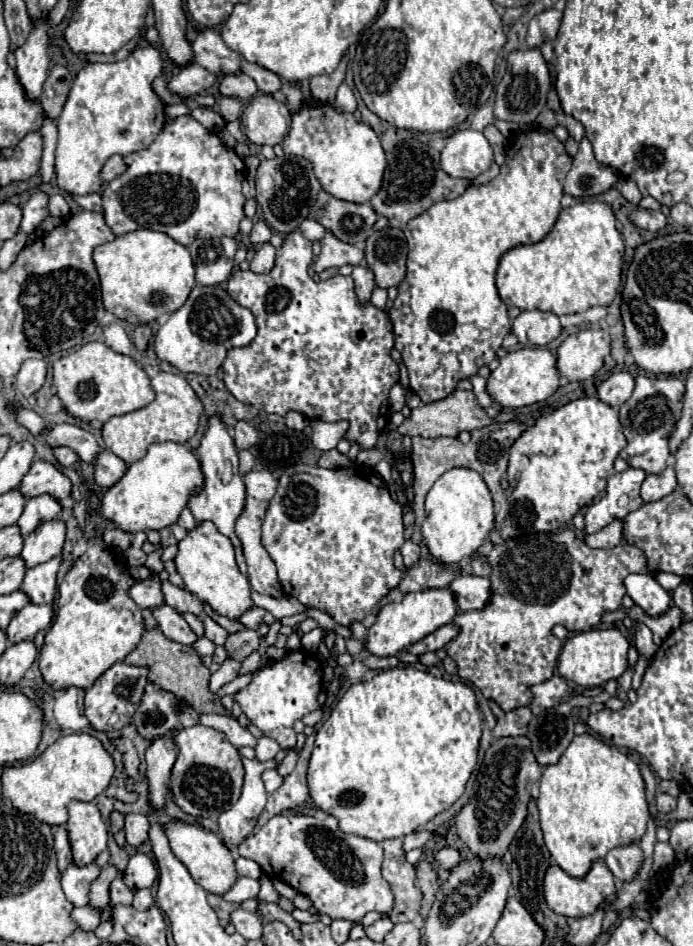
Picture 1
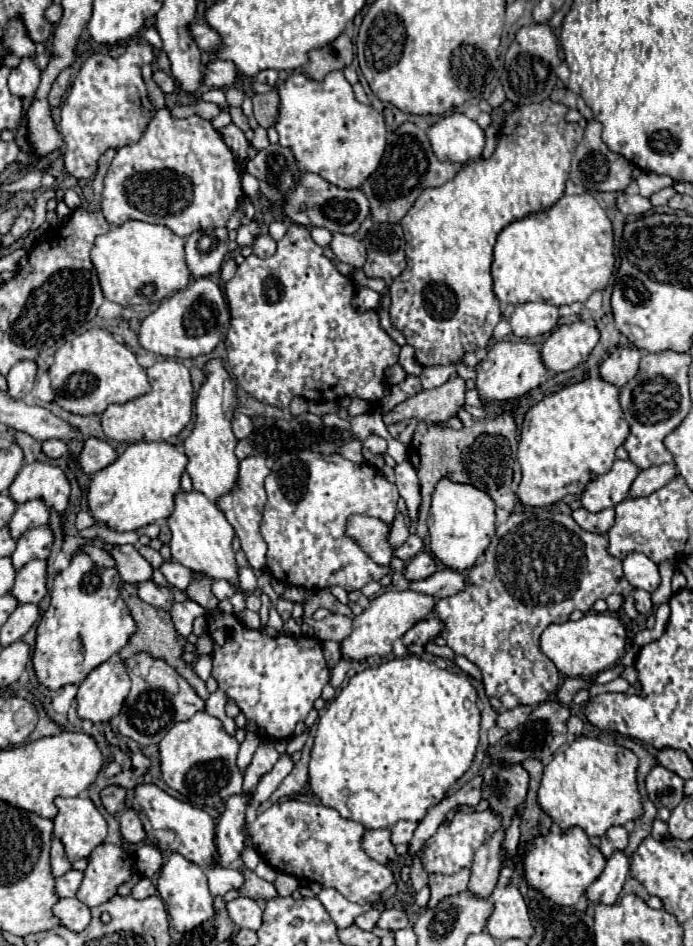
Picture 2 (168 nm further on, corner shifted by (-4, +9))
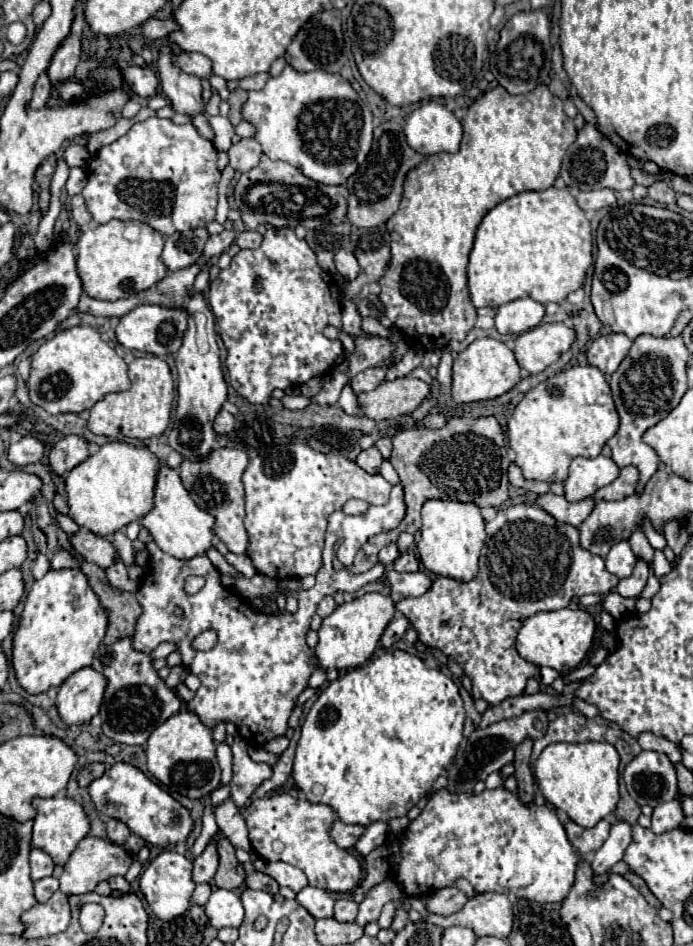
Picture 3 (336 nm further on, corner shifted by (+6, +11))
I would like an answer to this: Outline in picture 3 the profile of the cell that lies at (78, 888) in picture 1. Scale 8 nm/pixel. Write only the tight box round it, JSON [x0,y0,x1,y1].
[33,877,59,903]

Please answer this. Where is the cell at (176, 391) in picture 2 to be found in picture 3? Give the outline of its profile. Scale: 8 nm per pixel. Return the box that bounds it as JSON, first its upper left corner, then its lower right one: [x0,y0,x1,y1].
[87,357,173,439]

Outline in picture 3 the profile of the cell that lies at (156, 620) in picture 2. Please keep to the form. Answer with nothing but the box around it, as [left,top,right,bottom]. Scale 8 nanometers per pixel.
[77,557,141,645]

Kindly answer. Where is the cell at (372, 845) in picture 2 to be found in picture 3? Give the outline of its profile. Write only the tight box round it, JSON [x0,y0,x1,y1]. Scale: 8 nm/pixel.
[329,819,363,849]

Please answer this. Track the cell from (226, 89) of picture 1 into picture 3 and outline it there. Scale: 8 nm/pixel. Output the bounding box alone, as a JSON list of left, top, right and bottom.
[171,51,211,77]

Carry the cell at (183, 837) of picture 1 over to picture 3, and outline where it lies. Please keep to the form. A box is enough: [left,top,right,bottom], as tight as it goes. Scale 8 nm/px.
[87,763,193,845]

